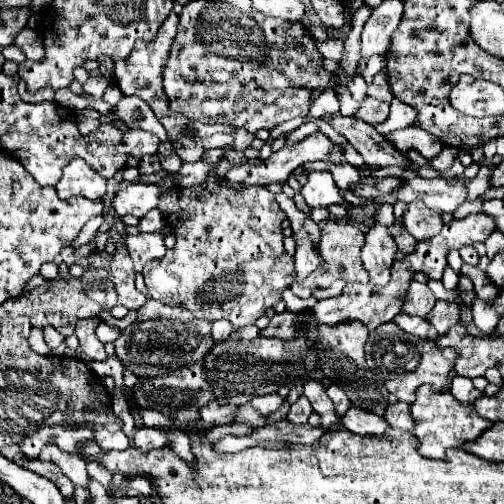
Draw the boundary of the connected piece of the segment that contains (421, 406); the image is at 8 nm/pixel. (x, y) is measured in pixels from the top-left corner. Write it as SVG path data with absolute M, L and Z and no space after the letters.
M428 384L420 386L416 392L416 402L412 404L412 414L416 418L416 426L412 434L420 440L420 454L426 458L440 460L448 448L462 448L466 442L474 442L484 430L492 426L490 420L478 416L472 404L458 402L450 392L434 392Z

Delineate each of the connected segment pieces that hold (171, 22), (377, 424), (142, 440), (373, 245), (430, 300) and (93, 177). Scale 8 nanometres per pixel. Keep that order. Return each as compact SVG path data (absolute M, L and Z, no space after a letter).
M170 12L170 16L162 22L156 38L152 42L144 44L146 48L132 50L132 54L124 62L120 58L114 60L114 78L116 78L118 88L126 96L142 98L154 110L156 118L162 122L162 126L168 132L168 142L172 142L172 144L178 140L180 134L184 134L188 130L188 124L190 124L190 120L184 114L178 114L178 112L170 110L168 98L166 98L164 88L162 88L162 72L164 72L164 66L166 66L166 60L168 60L168 54L170 54L170 44L172 44L172 40L176 36L176 26L178 26L178 14Z
M352 406L348 410L348 414L342 418L342 424L348 432L352 434L360 434L360 436L374 436L380 438L386 434L386 430L390 428L390 424L376 414L362 414L362 410L358 410L356 406Z
M144 426L144 428L136 430L136 434L134 434L134 446L140 452L150 452L154 448L164 448L166 446L166 434L162 434L160 430Z
M384 204L376 214L376 226L366 234L366 244L362 248L364 268L370 274L370 282L376 286L386 286L390 282L390 270L396 254L396 242L388 234L388 226L392 222L392 206Z
M412 282L408 290L410 290L410 298L406 300L406 312L414 316L426 316L436 304L436 298L430 292L430 288L422 282Z
M72 160L66 168L58 184L54 186L58 198L66 200L70 196L86 196L86 198L102 198L106 194L106 180L102 180L96 170L92 170L82 160Z

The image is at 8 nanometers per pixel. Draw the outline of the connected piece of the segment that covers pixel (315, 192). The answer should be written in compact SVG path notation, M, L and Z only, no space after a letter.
M310 172L308 182L300 188L300 194L304 196L308 206L330 206L344 202L340 188L328 172Z

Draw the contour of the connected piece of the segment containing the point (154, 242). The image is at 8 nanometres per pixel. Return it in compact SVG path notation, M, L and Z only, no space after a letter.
M150 232L150 234L138 234L138 236L128 236L128 250L130 250L130 258L134 262L136 272L142 274L142 268L148 260L160 258L166 254L166 246L164 246L164 232Z

